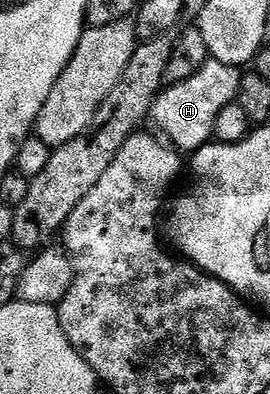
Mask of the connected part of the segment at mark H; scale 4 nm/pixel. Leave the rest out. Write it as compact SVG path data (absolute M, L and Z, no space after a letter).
M209 58L193 77L177 84L169 84L161 91L150 113L151 123L156 123L172 147L181 153L198 151L213 139L218 114L222 114L226 106L237 103L241 75L241 69L237 65L223 64Z

